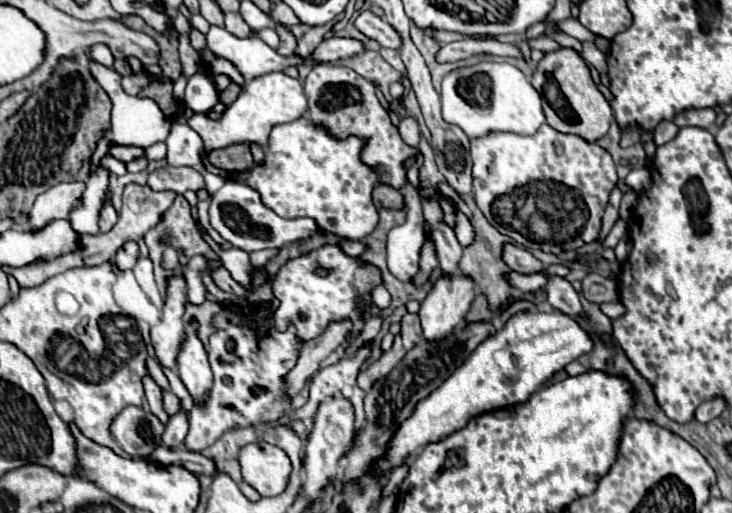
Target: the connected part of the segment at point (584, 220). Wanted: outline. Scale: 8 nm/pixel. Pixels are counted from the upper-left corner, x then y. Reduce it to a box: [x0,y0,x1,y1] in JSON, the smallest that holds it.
[470,123,618,255]

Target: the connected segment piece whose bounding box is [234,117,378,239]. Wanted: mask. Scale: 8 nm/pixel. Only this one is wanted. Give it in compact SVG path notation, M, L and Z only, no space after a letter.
M302 117L292 123L276 125L270 133L266 161L262 165L254 165L248 173L234 173L234 177L254 187L262 195L264 205L282 217L312 217L322 231L330 231L348 239L364 239L378 225L378 211L372 203L372 189L378 183L378 175L360 161L362 147L364 141L358 137L348 137L344 141L334 139L322 127L316 127Z

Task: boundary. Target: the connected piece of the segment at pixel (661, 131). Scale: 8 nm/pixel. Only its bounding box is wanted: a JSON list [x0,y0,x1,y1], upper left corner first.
[654,121,680,147]

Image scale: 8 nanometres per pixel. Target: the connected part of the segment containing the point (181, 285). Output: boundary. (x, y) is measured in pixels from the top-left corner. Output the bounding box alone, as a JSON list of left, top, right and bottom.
[150,270,188,369]

